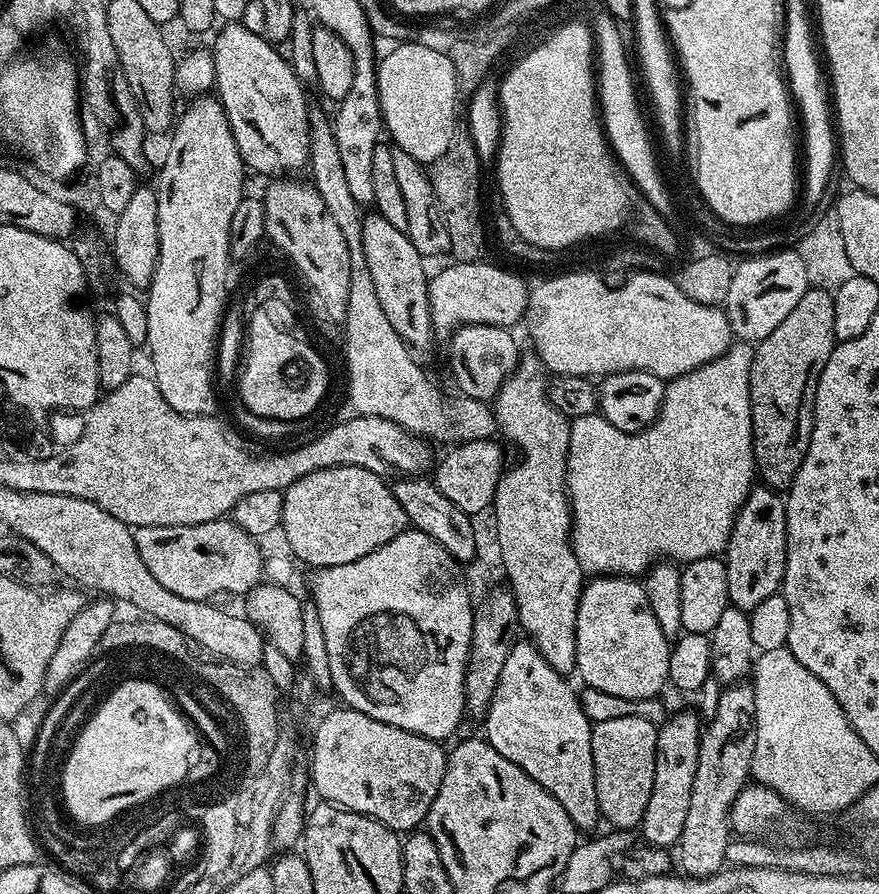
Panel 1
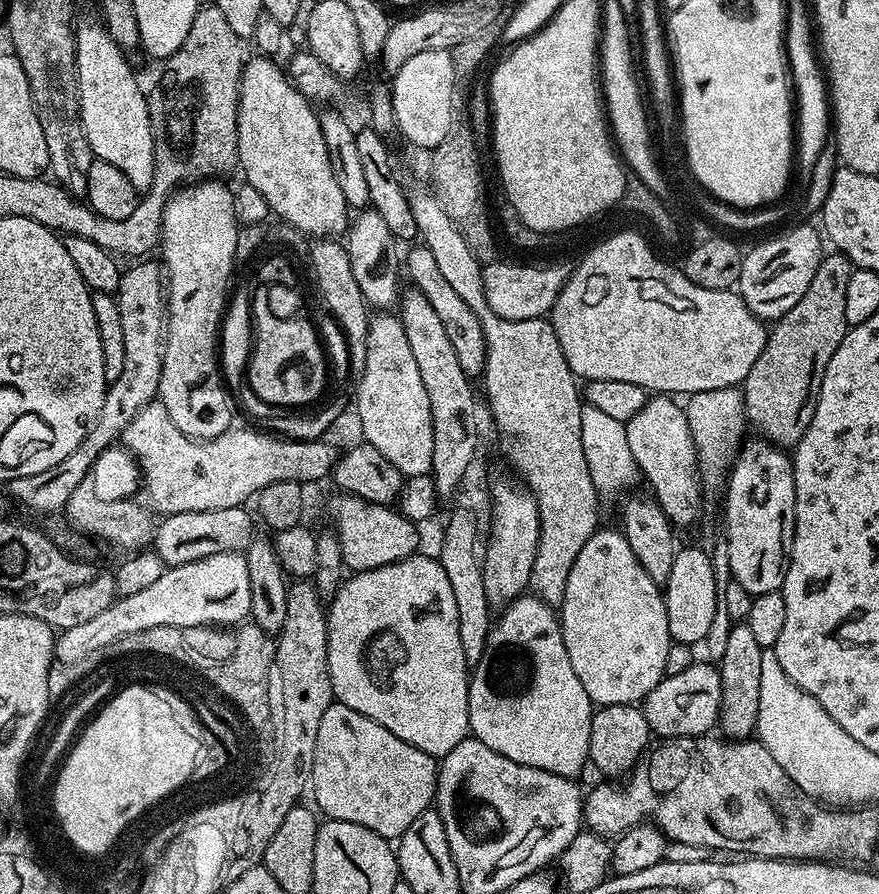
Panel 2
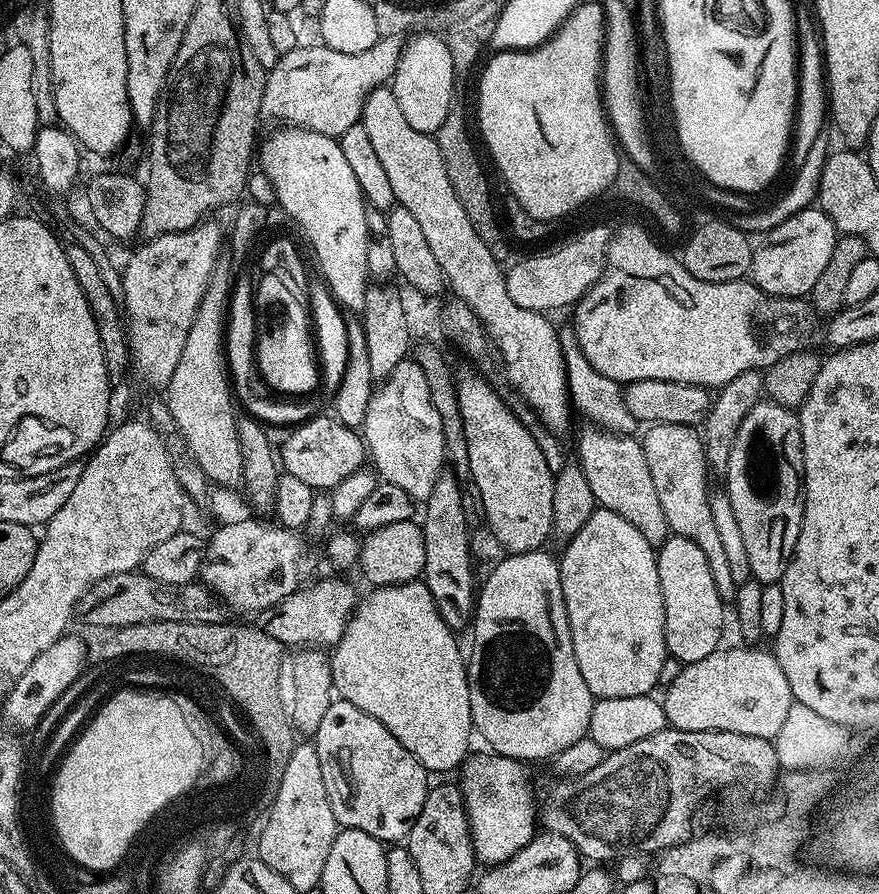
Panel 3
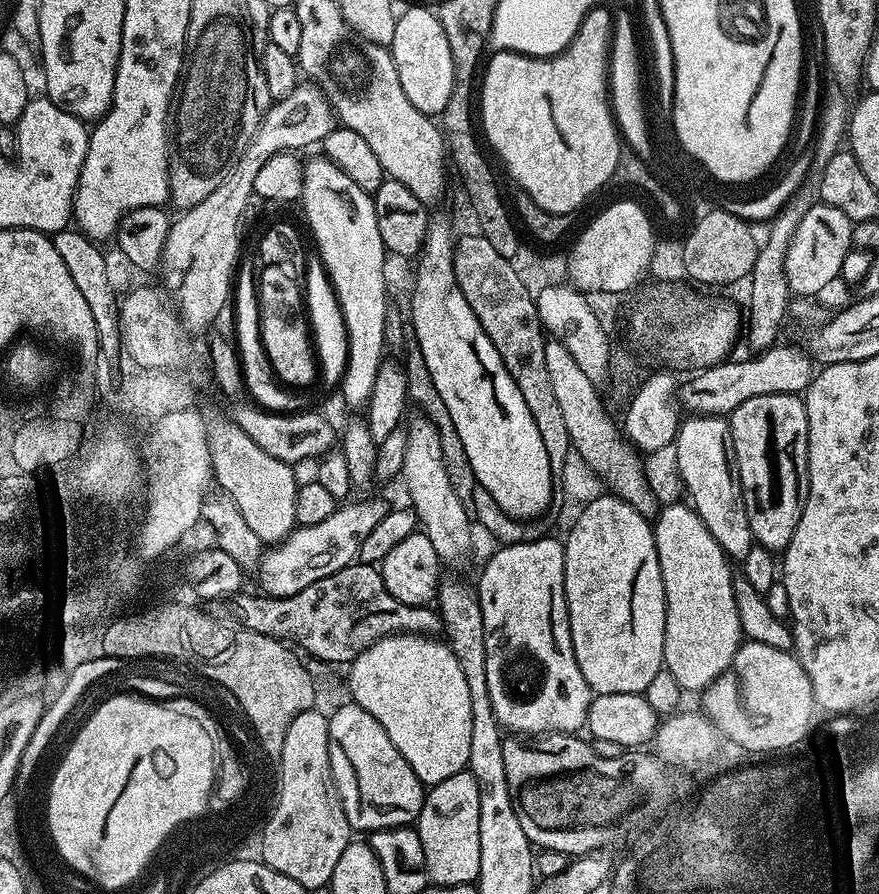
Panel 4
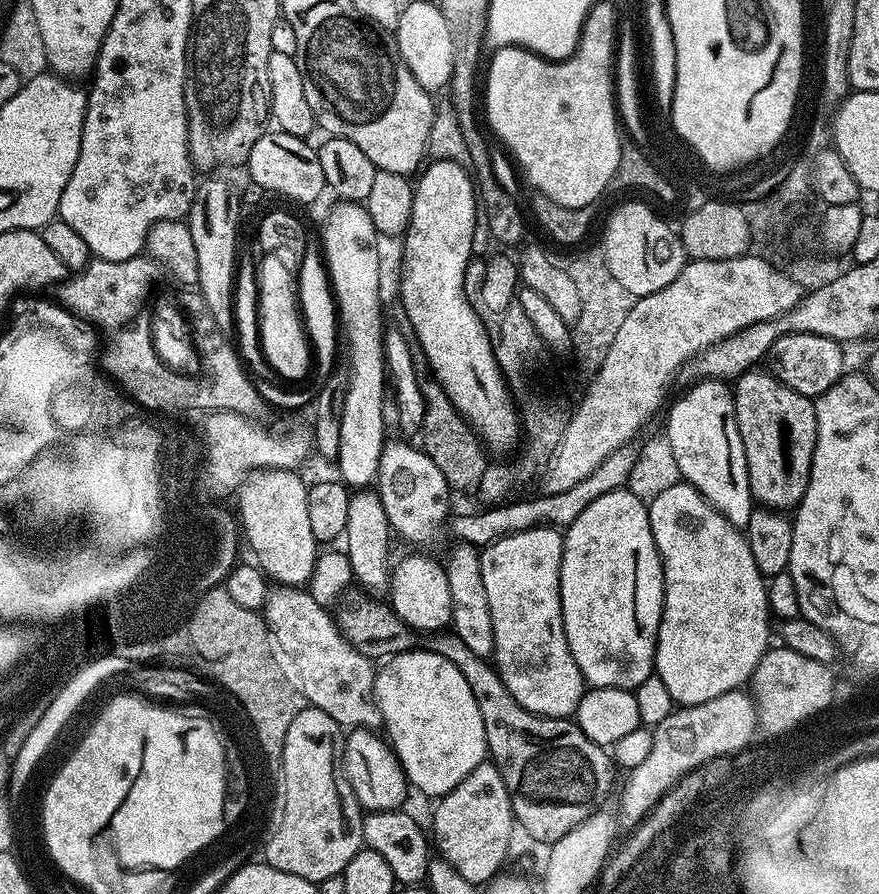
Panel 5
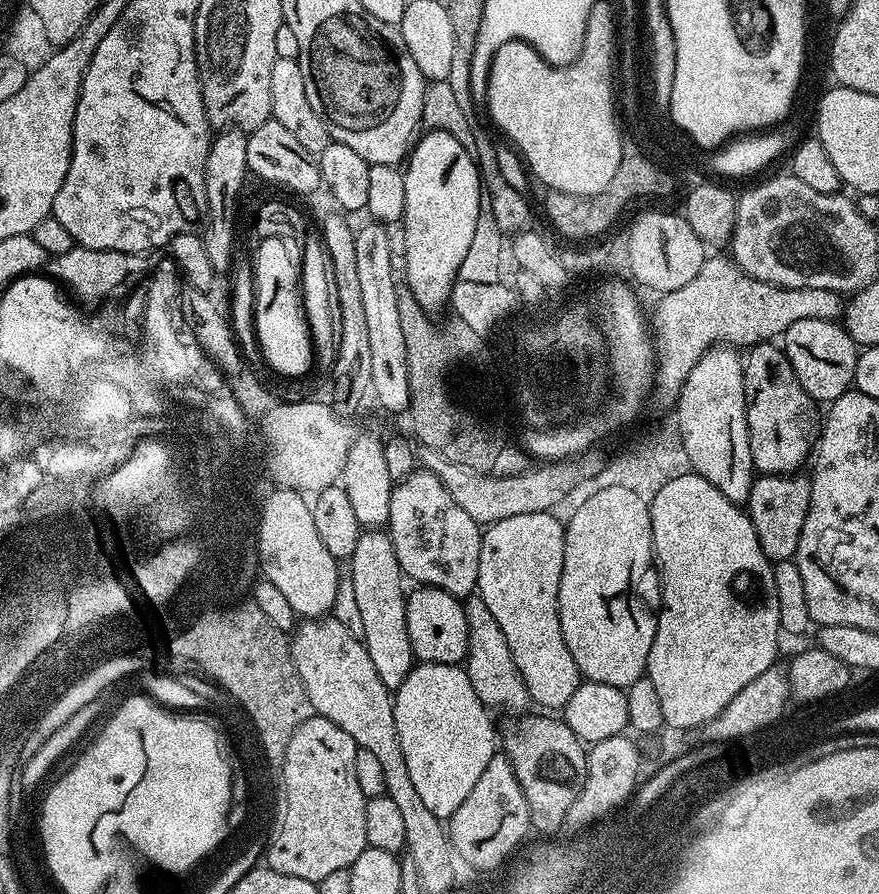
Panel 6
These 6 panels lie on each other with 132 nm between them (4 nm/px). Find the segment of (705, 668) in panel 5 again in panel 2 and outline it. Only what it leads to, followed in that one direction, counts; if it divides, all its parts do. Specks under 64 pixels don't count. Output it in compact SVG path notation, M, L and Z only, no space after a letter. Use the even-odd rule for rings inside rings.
M681 547L674 558L674 566L670 566L670 578L662 588L664 594L664 605L666 606L666 618L668 619L668 632L677 644L689 646L699 645L707 636L710 622L715 614L715 582L714 566L707 551L700 548Z

